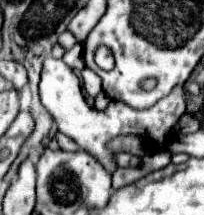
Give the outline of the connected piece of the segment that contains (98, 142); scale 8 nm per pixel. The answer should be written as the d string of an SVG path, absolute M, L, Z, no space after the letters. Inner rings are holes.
M48 57L44 61L44 69L42 69L42 81L40 81L40 99L42 105L48 109L48 113L54 117L54 121L58 123L60 133L68 135L70 139L74 139L82 149L86 149L88 153L92 153L108 173L116 171L116 163L112 159L112 151L106 147L106 141L110 141L116 135L126 135L126 133L134 133L134 135L142 135L148 137L150 141L158 143L158 147L164 147L166 137L170 139L170 109L172 109L172 127L178 123L178 119L184 115L186 111L186 93L182 89L182 85L178 85L172 95L160 99L156 105L152 105L150 109L142 109L136 111L132 107L128 107L126 103L118 103L118 101L110 101L110 105L106 107L106 111L96 111L92 107L88 107L84 95L80 93L80 79L76 77L76 73L62 61L62 59L54 59Z

